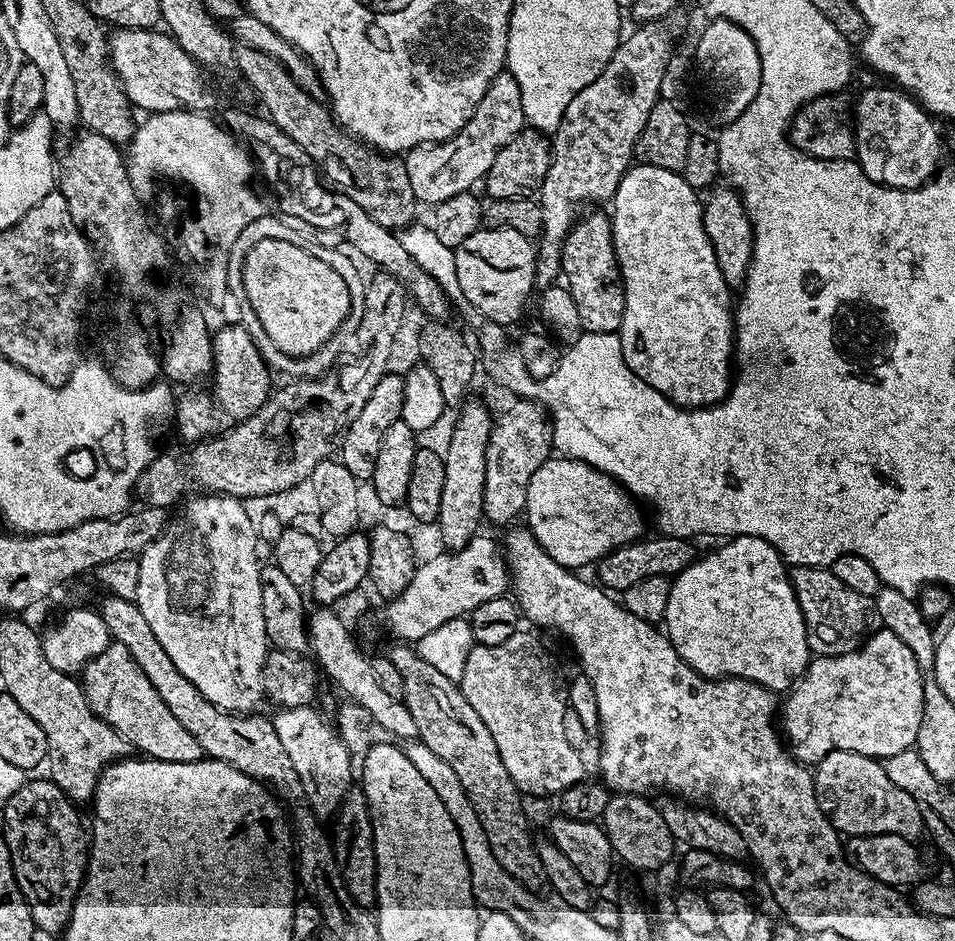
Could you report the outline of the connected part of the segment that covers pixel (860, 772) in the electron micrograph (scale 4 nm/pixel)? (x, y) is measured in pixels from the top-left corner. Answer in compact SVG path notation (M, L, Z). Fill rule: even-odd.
M836 750L826 754L814 768L816 797L836 831L848 838L857 836L907 836L915 838L924 828L914 798L891 781L877 757ZM848 835L848 836L847 836Z

